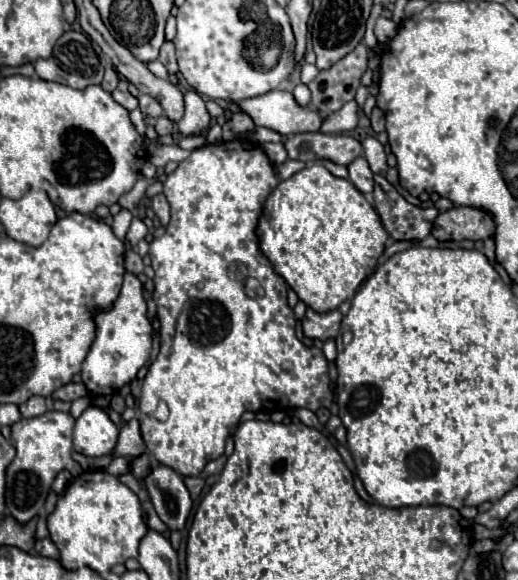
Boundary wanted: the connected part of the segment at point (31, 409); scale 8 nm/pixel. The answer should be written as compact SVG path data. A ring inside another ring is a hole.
M33 396L31 400L27 400L25 404L19 406L23 418L33 418L33 416L41 416L47 410L47 400L41 396Z

